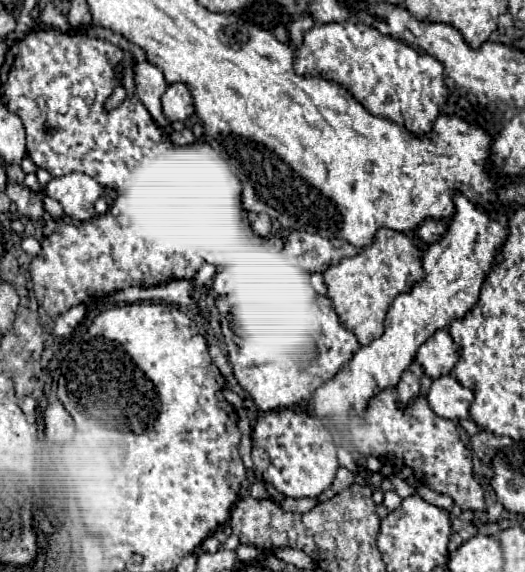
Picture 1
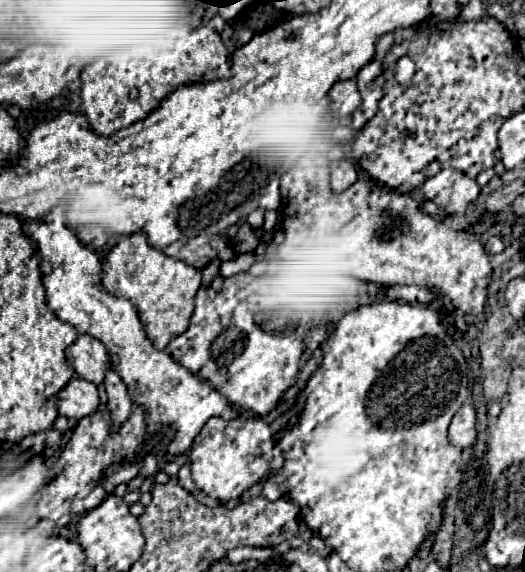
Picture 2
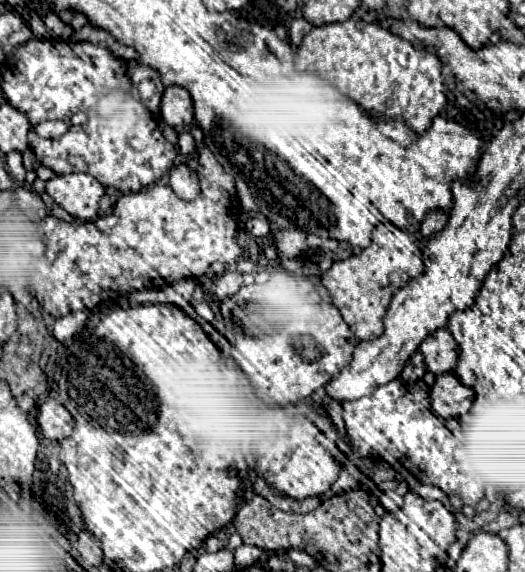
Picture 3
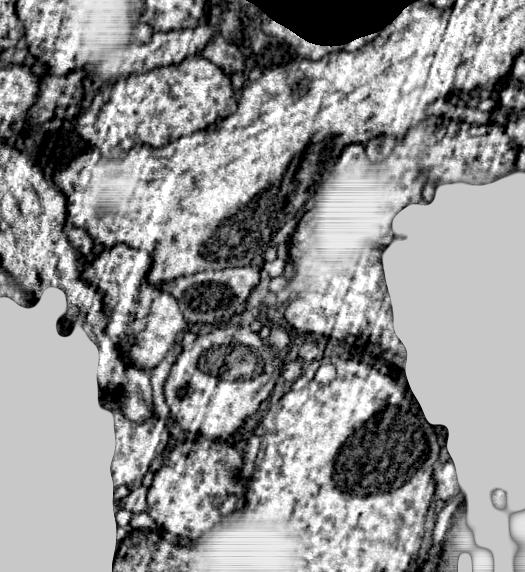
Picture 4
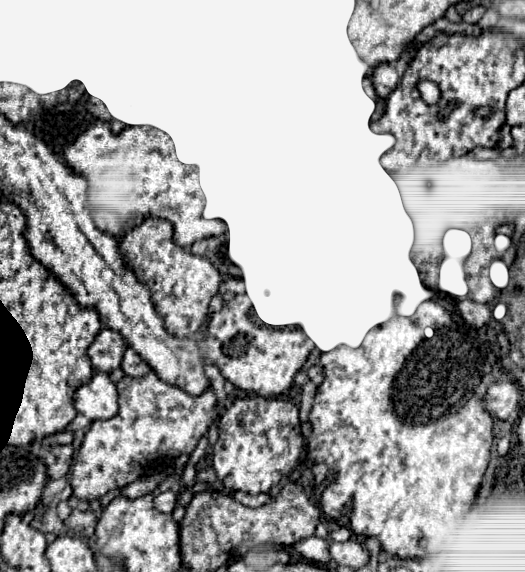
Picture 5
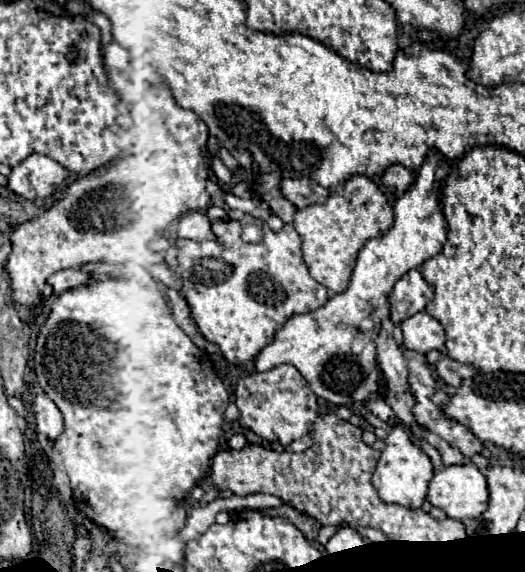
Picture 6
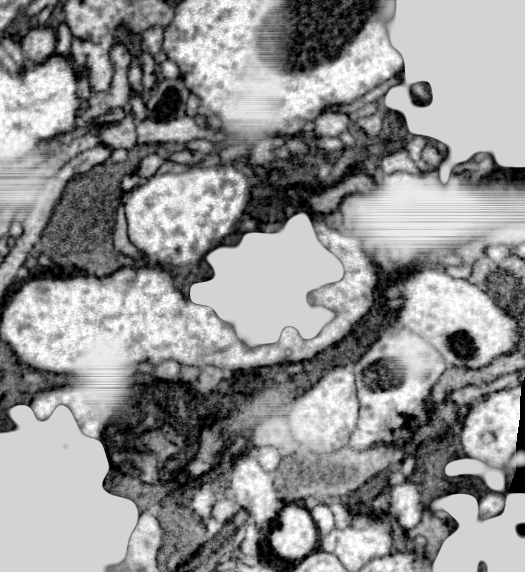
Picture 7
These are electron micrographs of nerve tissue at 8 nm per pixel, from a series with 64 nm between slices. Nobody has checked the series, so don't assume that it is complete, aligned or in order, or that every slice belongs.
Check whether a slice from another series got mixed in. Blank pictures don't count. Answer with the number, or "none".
7

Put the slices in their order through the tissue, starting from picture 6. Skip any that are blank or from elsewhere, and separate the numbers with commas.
6, 2, 1, 3, 5, 4

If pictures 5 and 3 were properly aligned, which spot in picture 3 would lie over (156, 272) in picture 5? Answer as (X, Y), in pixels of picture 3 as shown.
(388, 272)

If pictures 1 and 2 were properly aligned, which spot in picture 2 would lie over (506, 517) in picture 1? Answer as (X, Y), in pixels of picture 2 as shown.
(18, 517)

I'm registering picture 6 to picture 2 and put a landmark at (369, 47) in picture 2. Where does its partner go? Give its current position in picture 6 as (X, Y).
(110, 29)

